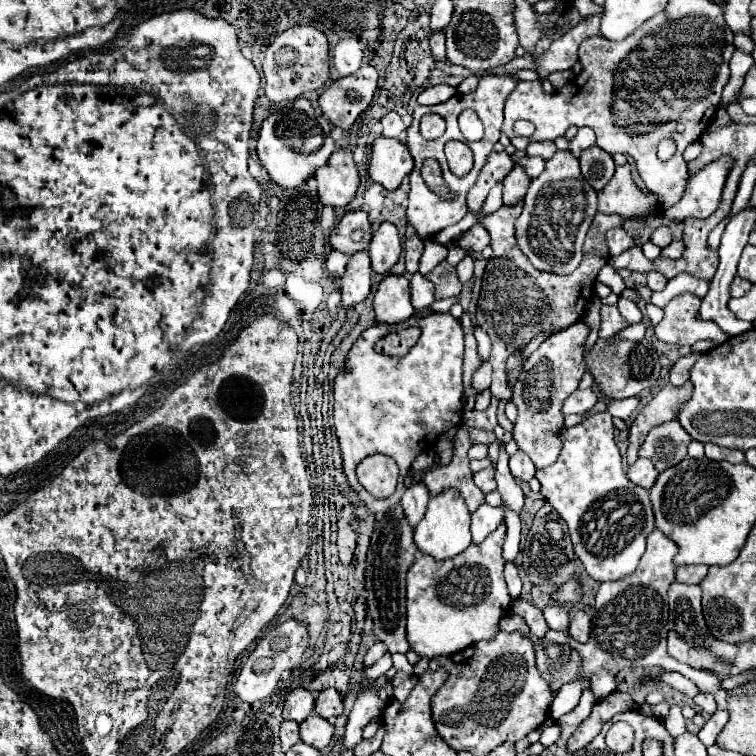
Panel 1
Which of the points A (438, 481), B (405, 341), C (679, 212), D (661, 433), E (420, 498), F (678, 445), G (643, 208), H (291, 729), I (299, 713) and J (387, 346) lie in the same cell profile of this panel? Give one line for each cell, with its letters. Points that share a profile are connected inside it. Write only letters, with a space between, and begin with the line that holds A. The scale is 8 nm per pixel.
A
B J
C
D F
E
G
H
I

